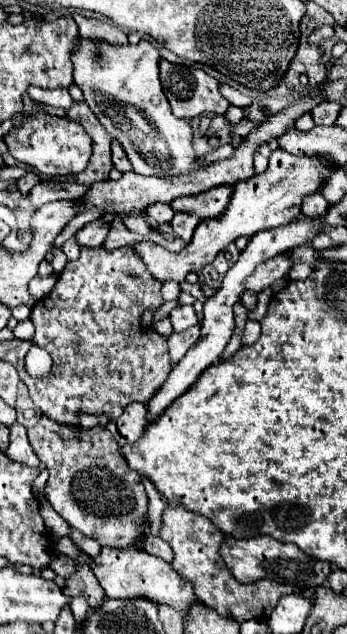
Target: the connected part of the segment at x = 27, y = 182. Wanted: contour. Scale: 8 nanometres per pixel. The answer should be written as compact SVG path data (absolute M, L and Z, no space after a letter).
M27 172L27 174L25 174L21 180L19 180L19 184L17 184L17 190L21 192L21 196L29 196L31 188L33 188L33 186L39 182L37 178L39 178L39 176L37 176L35 172Z

